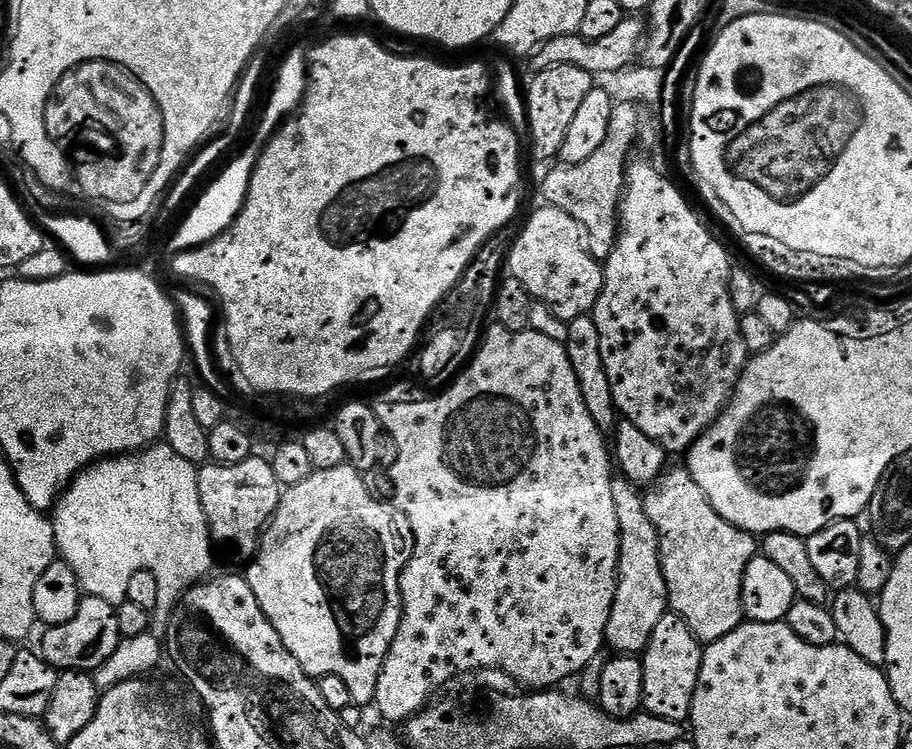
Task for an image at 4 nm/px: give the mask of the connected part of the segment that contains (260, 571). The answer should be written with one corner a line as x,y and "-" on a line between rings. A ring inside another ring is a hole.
345,462
342,466
334,466
334,470
314,470
306,482
298,482
298,486
283,489
280,497
280,505
276,508
275,514
269,520
264,535
260,538
260,546
256,549
255,556
252,557
247,565
246,579
250,590
254,590
254,598
258,598
258,606
262,606
262,614
278,630
278,638
282,638
282,646
294,654
298,666
306,675
319,678
321,676
333,676
342,678
346,686
350,689
353,705
371,705
376,699
378,690
378,674
382,674
382,666
394,638
398,634
398,626
402,615
402,605
400,603
400,579
404,573
404,568
408,565
408,560
412,556
412,551
416,543
414,534
410,530
410,522
406,514
402,514
391,503
375,500
372,492
368,489
365,477
357,468

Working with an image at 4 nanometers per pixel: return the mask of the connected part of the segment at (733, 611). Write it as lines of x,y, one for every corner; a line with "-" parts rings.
669,467
664,475
643,493
643,497
644,505
646,506
646,514
650,518
650,522
654,522
654,530
658,530
658,538
660,539
660,561
662,562
662,574
666,578
669,609
671,609
675,615
680,616
682,622
686,622
686,626
690,626
694,638
700,641
701,645
707,646
718,642
718,638
726,638
726,634
730,634
740,624
745,623
746,620
744,607
742,606
742,578
746,574
746,566
750,566
750,562
758,554
757,537
753,535
753,533
743,532
743,530
734,527
730,522
726,522
722,518
722,514
718,514
718,510
714,510
714,506
710,506
710,498
706,498
706,494
702,494
702,486
698,486
698,482
694,482
694,478
688,473
687,467

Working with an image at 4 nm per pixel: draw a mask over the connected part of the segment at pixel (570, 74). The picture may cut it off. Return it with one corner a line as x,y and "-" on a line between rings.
550,66
531,78
526,84
526,132
532,135
532,156
536,160
555,161
562,150
566,130
570,130
570,121
594,87
594,77
586,70
578,70
578,66

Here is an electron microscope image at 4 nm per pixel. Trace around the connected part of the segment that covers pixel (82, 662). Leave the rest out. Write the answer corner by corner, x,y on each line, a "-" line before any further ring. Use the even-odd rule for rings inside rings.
85,595
78,606
78,614
74,614
74,618
70,618
70,622
53,624
43,629
44,637
40,640
40,648
38,647
39,655
43,656
44,661
57,670
95,673
96,668
102,666
102,662
106,662
106,658
110,658
110,654
114,654
114,650
118,650
120,645
122,637
118,630
116,610
117,605
102,602
102,598

